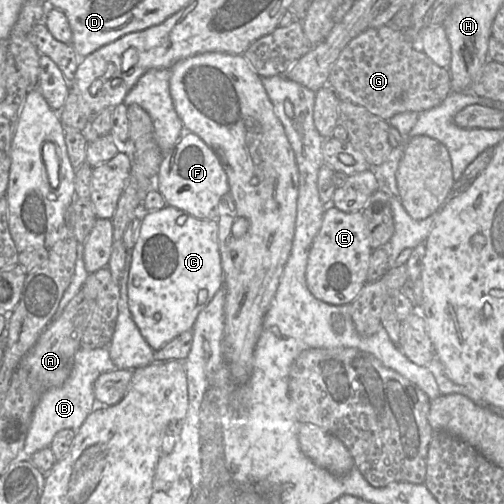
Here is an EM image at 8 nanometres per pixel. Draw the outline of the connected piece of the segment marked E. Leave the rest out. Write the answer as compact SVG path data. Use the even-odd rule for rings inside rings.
M328 205L308 257L306 281L309 291L316 299L330 305L352 303L367 283L372 252L370 235L362 212L345 213Z

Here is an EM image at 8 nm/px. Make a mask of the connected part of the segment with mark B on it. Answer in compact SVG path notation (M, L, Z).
M107 347L80 348L74 356L74 365L70 376L59 387L46 390L36 405L22 451L23 458L31 457L38 451L50 447L56 434L70 429L77 432L88 415L94 410L94 382L103 373L118 370L115 368Z

